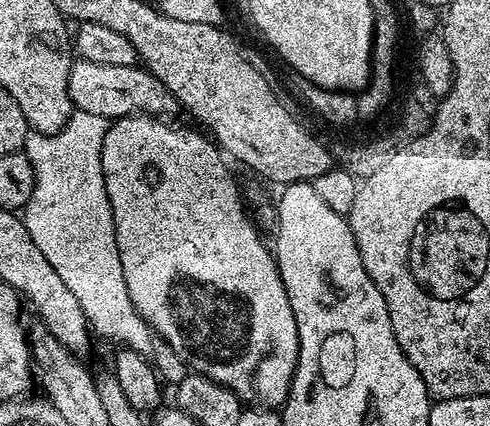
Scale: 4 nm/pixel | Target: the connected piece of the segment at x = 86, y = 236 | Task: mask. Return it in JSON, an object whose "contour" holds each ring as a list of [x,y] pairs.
{"contour":[[[75,110],[62,131],[55,131],[52,135],[27,134],[24,154],[34,166],[36,185],[24,208],[24,222],[32,241],[36,241],[36,249],[48,257],[48,265],[60,273],[64,285],[76,293],[76,301],[80,301],[80,309],[84,309],[86,316],[110,315],[111,341],[128,345],[129,350],[149,357],[156,336],[144,317],[136,313],[136,305],[132,305],[132,297],[128,295],[128,281],[124,281],[124,269],[120,265],[120,253],[116,245],[114,214],[108,189],[104,185],[102,146],[110,125],[111,120],[99,117],[97,113]]]}

